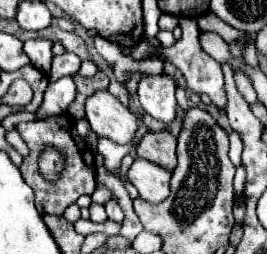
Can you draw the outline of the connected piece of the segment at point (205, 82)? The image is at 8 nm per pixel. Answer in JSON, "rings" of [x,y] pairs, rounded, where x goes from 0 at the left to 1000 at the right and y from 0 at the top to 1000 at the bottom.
{"rings":[[[674,71],[682,79],[682,150],[667,165],[652,165],[644,181],[577,181],[569,205],[547,220],[547,228],[592,228],[607,244],[629,244],[629,252],[652,252],[682,291],[689,291],[689,315],[697,315],[697,339],[719,354],[719,362],[742,362],[742,370],[779,370],[794,409],[816,425],[816,433],[846,433],[846,362],[839,362],[839,291],[831,291],[831,260],[824,244],[801,244],[801,228],[787,228],[757,189],[749,189],[749,165],[742,165],[742,134],[749,134],[749,110],[734,94],[734,71]]]}

